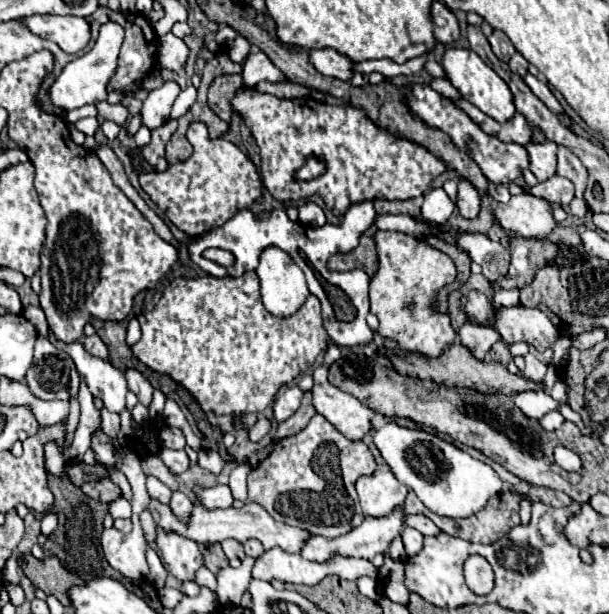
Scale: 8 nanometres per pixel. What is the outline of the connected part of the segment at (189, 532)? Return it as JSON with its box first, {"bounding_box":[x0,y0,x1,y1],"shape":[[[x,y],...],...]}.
{"bounding_box":[149,498,311,554],"shape":[[[151,498],[149,502],[149,510],[155,518],[155,524],[163,530],[163,532],[175,532],[179,536],[185,536],[189,540],[195,540],[197,544],[203,544],[203,542],[223,542],[225,538],[235,538],[239,542],[245,542],[249,538],[257,538],[263,542],[264,550],[269,548],[283,548],[287,550],[289,554],[299,554],[303,544],[311,538],[311,534],[303,528],[297,528],[297,526],[289,526],[285,522],[277,522],[273,520],[265,508],[261,508],[259,504],[253,504],[253,502],[247,502],[243,508],[235,510],[235,508],[227,508],[227,510],[203,510],[203,506],[195,504],[193,506],[193,512],[187,520],[181,520],[177,518],[173,512],[171,512],[171,506],[169,504],[161,504],[159,500]]]}

